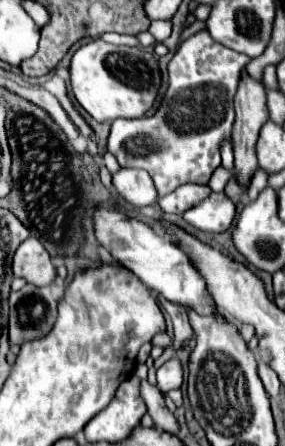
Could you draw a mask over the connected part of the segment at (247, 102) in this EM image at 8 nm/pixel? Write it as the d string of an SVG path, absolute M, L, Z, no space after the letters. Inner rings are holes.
M246 71L240 79L234 107L236 107L236 123L232 131L234 173L240 183L248 185L254 169L258 167L254 145L256 145L260 127L268 119L268 109L266 109L264 85L248 77Z

